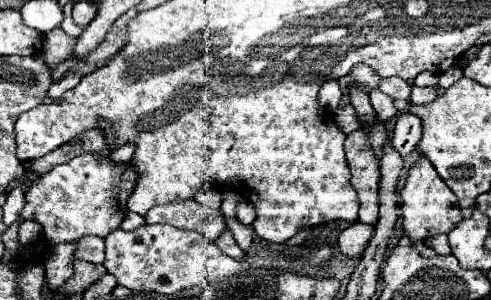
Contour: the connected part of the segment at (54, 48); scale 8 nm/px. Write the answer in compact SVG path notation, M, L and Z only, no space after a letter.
M61 27L49 31L45 35L45 43L43 43L45 63L53 67L57 63L64 62L69 55L73 55L75 43L77 43L77 37L69 37Z

